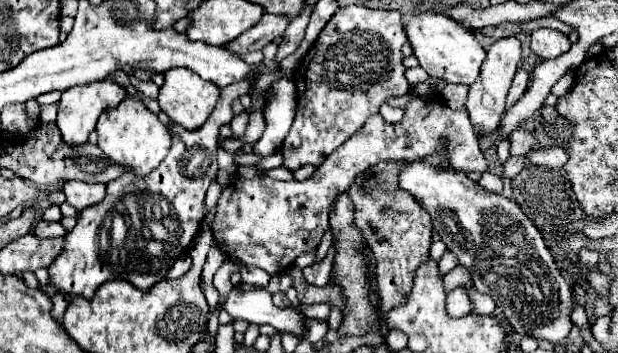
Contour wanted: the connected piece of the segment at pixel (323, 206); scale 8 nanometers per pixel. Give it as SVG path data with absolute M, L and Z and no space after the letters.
M421 96L407 104L405 118L399 124L389 124L379 114L369 118L361 132L349 138L341 150L329 154L329 158L317 166L315 174L303 182L279 182L267 176L255 176L251 180L233 178L219 198L217 214L211 224L213 238L235 262L263 268L269 274L281 272L293 264L301 252L317 248L323 232L329 230L329 206L353 184L359 172L385 160L423 158L439 148L439 140L447 140L447 158L459 172L483 174L489 170L489 162L479 150L469 114L465 110L451 110L437 96Z

